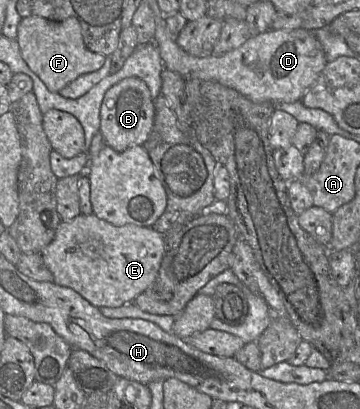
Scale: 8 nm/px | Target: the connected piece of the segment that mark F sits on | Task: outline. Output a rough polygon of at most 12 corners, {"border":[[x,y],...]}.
{"border":[[74,17],[21,19],[21,55],[51,92],[99,70]]}

